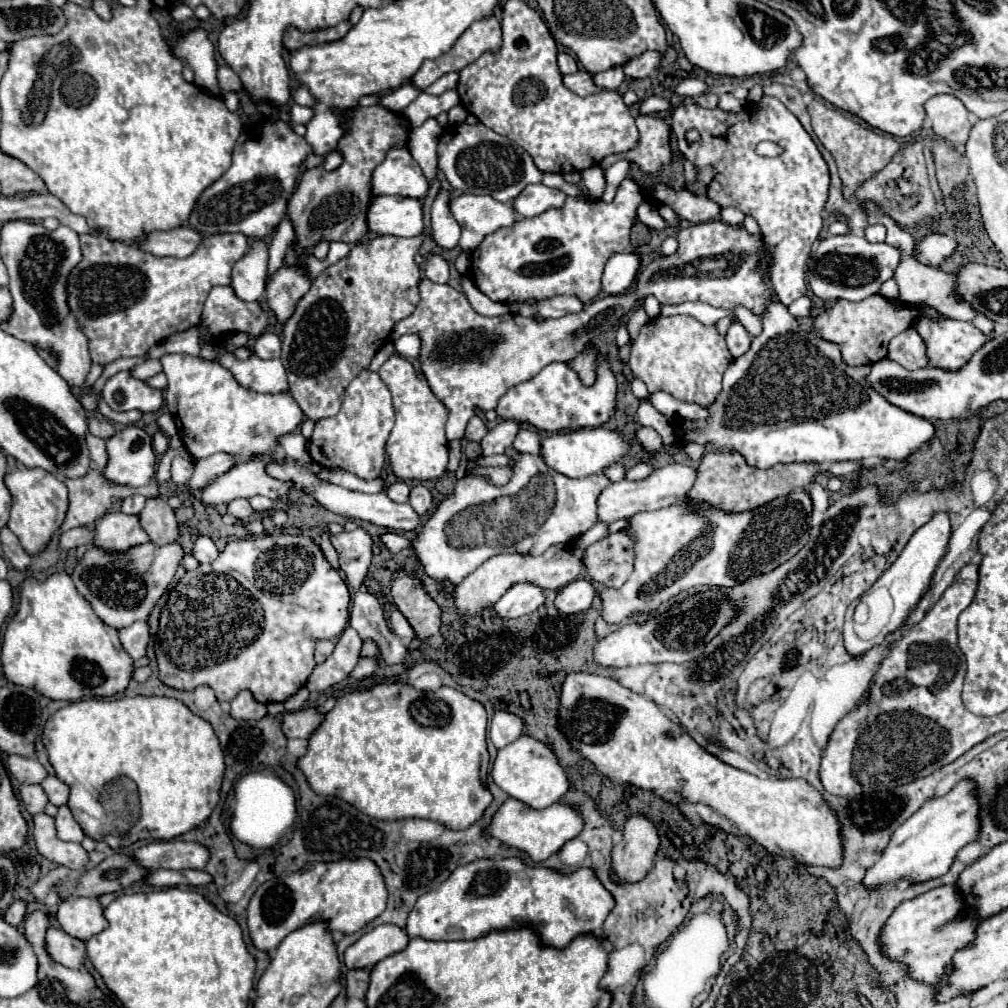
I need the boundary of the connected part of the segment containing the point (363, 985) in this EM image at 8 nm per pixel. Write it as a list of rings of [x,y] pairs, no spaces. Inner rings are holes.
[[[348,971],[346,973],[346,997],[348,999],[364,999],[368,989],[370,973],[368,971]]]

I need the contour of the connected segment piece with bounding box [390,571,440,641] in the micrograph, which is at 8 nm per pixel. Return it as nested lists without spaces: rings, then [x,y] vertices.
[[[398,571],[394,575],[390,595],[398,611],[406,617],[410,627],[414,629],[418,639],[428,639],[440,629],[440,609],[422,589],[420,581],[408,575],[406,571]]]

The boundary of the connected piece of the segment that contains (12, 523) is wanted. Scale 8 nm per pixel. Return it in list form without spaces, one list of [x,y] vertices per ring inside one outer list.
[[[16,467],[14,471],[6,473],[4,483],[12,495],[8,527],[12,529],[12,533],[16,533],[24,551],[30,555],[36,555],[46,547],[50,537],[56,533],[56,529],[64,521],[64,515],[68,509],[66,485],[56,475],[52,475],[40,467],[34,467],[34,469]]]

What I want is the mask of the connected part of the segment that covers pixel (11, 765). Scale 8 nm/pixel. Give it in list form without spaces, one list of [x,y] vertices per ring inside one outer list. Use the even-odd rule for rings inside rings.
[[[10,755],[6,767],[20,783],[40,783],[46,777],[46,769],[34,757]]]

